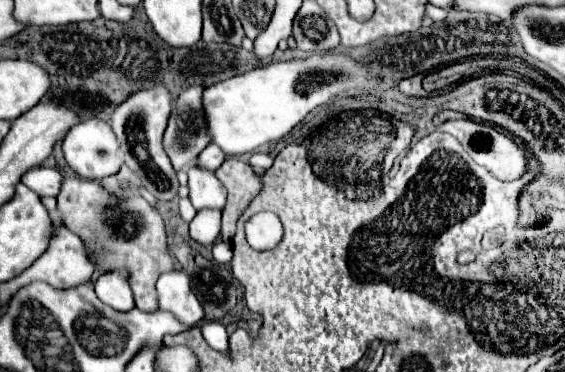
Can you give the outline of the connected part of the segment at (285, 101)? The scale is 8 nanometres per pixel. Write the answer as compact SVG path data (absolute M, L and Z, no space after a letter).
M315 54L305 60L273 62L205 88L203 112L207 136L227 156L241 156L269 142L277 142L313 108L329 104L333 96L353 88L373 88L377 82L377 76L367 66L343 54Z

